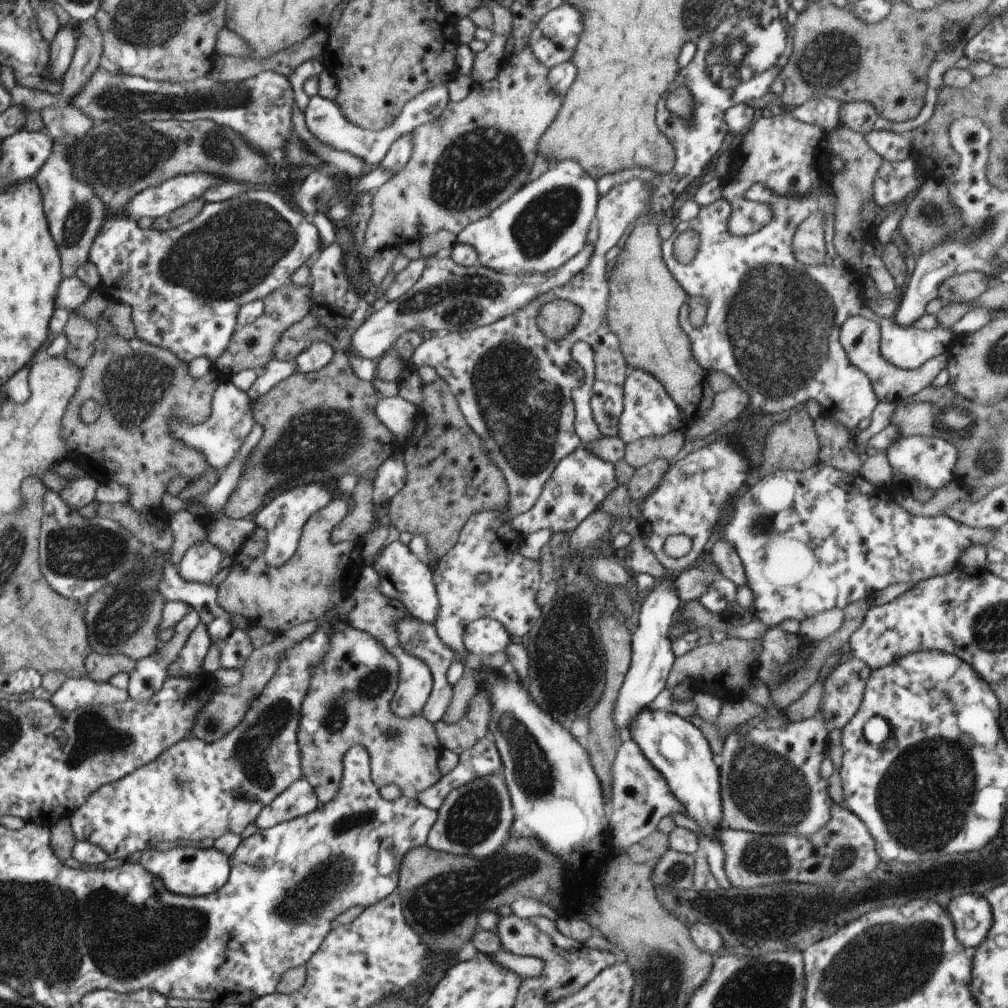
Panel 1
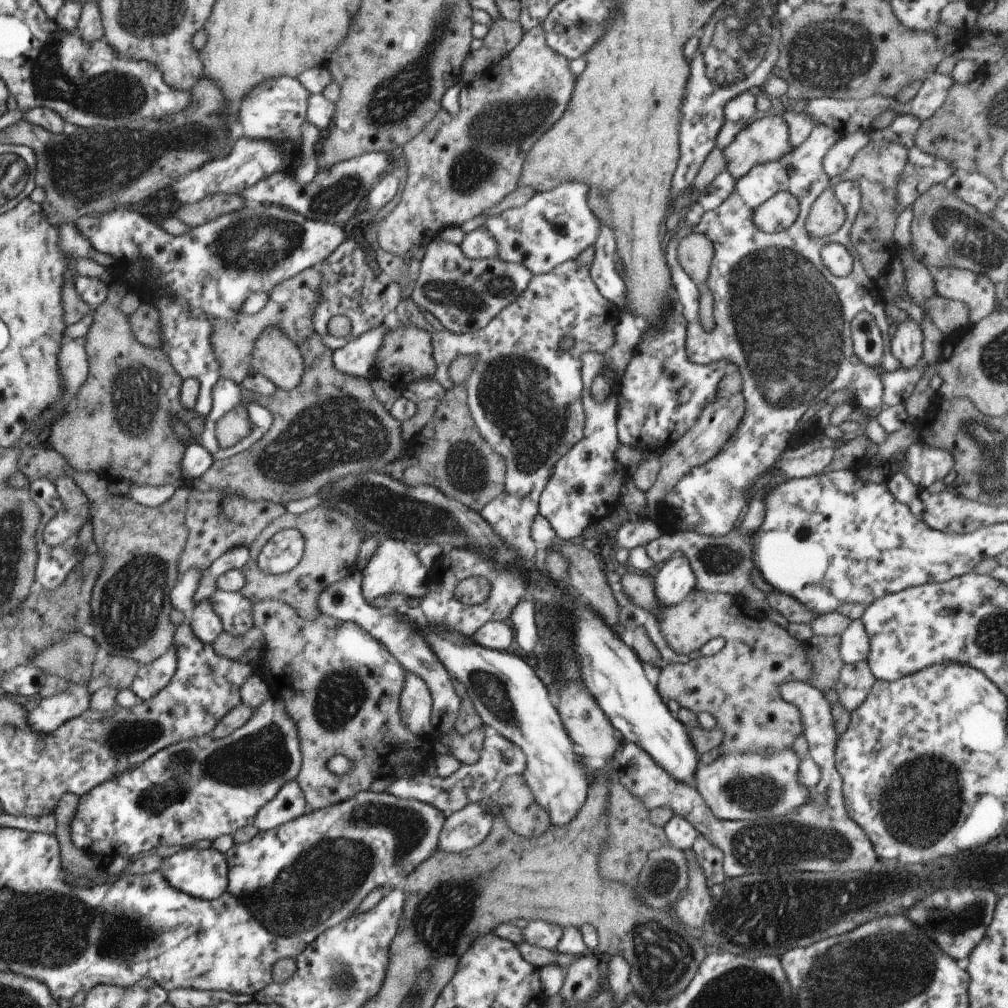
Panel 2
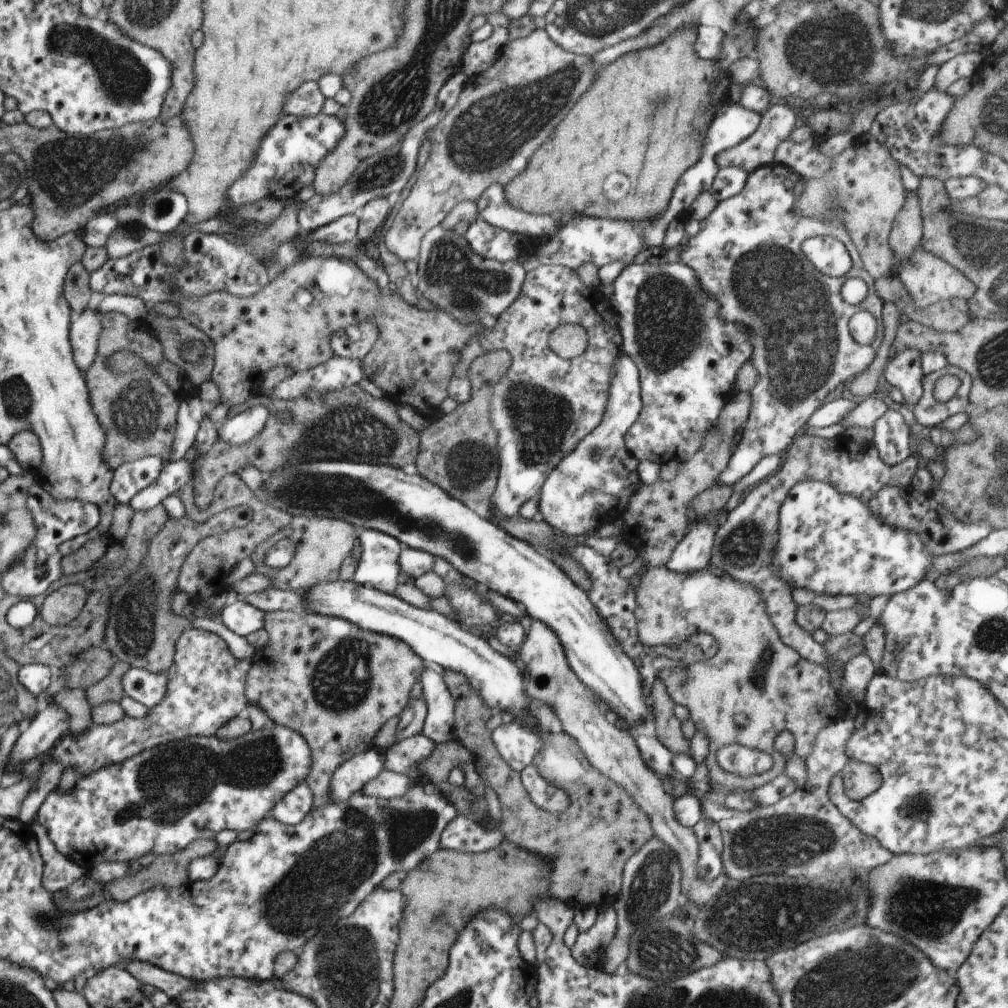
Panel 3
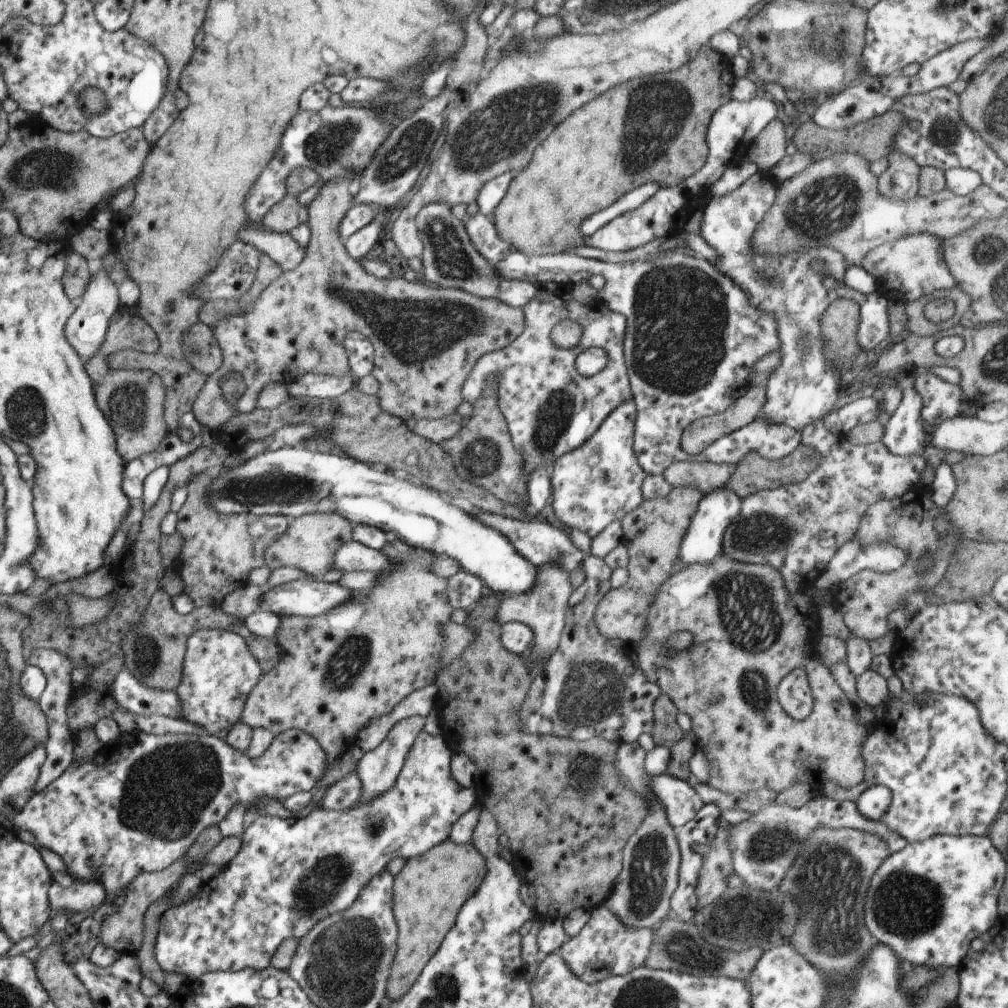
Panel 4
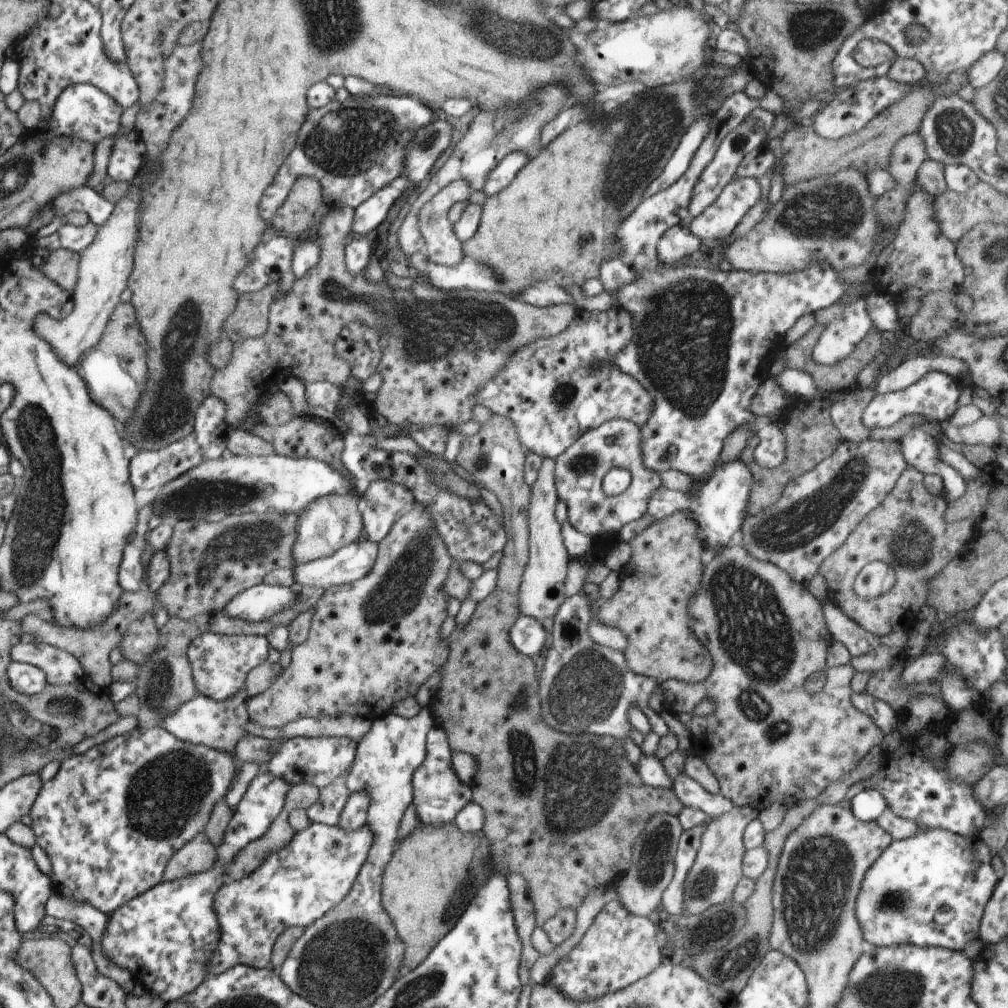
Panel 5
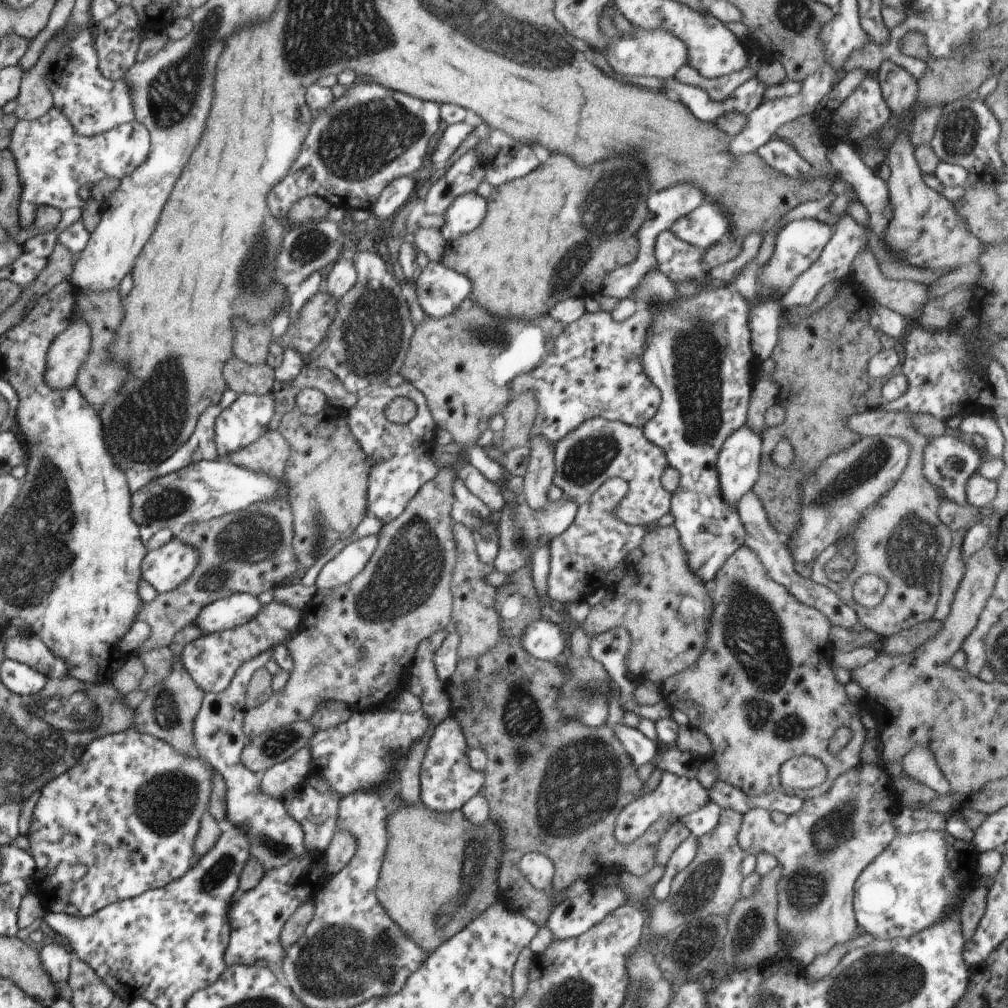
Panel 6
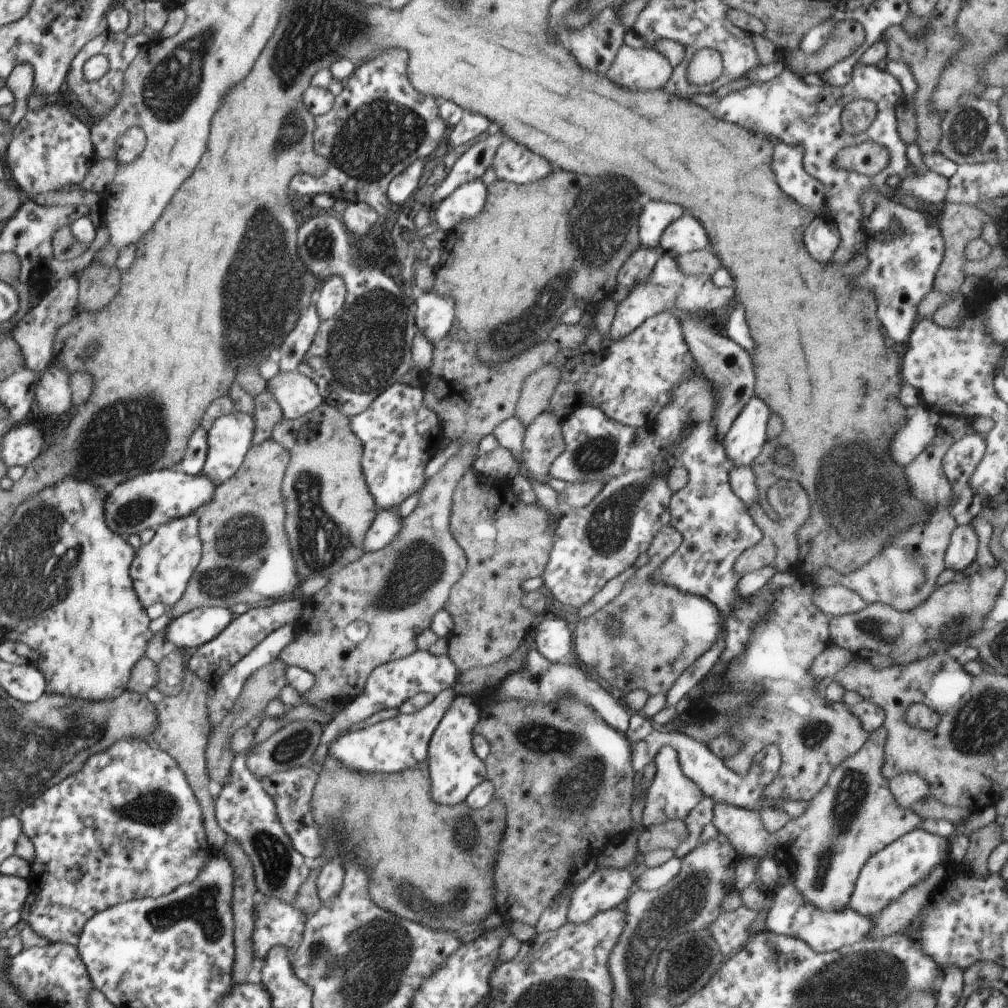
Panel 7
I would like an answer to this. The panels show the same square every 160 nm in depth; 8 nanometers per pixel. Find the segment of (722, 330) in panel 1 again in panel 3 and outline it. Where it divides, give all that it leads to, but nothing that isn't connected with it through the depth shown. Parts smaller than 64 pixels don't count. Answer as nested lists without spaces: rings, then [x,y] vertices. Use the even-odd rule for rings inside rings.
[[[770,163],[747,174],[743,189],[726,200],[716,202],[710,214],[701,222],[700,230],[684,242],[679,255],[689,270],[693,270],[699,288],[717,302],[717,318],[721,322],[737,322],[747,330],[751,342],[751,364],[758,378],[751,390],[750,410],[745,425],[740,429],[741,438],[734,445],[728,464],[717,474],[719,485],[733,485],[765,456],[784,454],[794,438],[806,429],[809,416],[825,402],[825,396],[839,390],[847,381],[862,374],[875,358],[875,352],[883,342],[883,300],[875,294],[875,280],[861,266],[860,255],[842,223],[828,221],[827,215],[807,216],[795,214],[793,206],[805,190],[805,179],[787,166]],[[817,234],[831,236],[845,246],[851,258],[851,270],[840,278],[829,278],[804,261],[801,242]],[[850,278],[860,278],[867,285],[867,295],[859,304],[849,305],[840,297],[840,287]],[[867,310],[877,320],[876,335],[871,344],[861,346],[848,332],[848,321],[853,314]]]

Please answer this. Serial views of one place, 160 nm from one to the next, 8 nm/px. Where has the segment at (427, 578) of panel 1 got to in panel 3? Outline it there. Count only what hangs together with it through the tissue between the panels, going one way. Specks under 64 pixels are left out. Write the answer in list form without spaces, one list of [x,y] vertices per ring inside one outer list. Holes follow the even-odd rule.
[[[363,529],[358,530],[357,544],[361,546],[361,556],[353,573],[355,584],[392,595],[399,584],[416,584],[415,578],[403,574],[397,566],[401,544],[395,538],[374,529]]]

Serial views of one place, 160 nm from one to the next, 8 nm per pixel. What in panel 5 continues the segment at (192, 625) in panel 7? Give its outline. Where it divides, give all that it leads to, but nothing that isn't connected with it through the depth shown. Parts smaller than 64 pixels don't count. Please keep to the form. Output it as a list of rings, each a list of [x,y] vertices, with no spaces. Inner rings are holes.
[[[261,582],[232,596],[220,609],[222,616],[239,621],[262,621],[290,607],[296,594],[289,587],[269,586]]]

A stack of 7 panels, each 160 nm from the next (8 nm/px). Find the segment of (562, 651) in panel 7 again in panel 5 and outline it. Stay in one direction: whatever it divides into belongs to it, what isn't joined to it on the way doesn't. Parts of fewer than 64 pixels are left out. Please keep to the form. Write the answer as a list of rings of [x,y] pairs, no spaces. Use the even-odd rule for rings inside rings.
[[[519,616],[509,629],[508,637],[518,653],[530,657],[546,649],[549,634],[541,626],[540,620]]]

